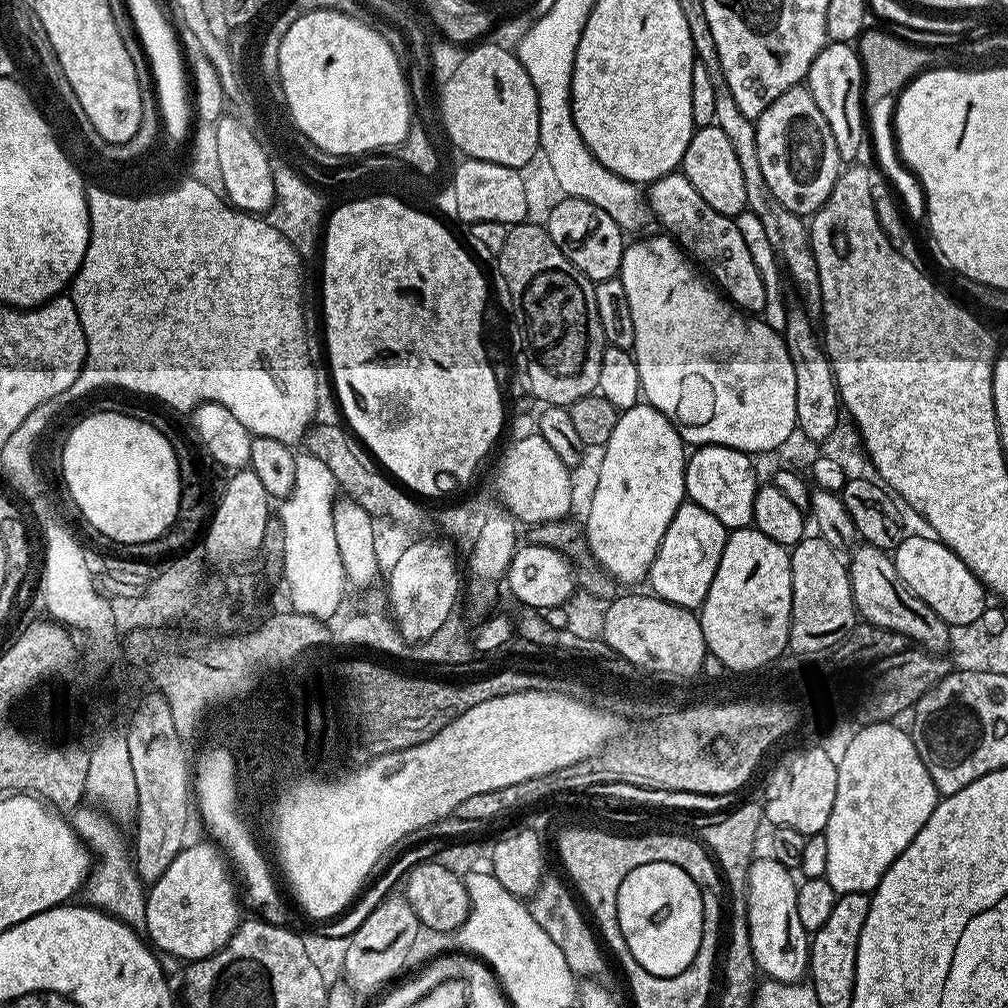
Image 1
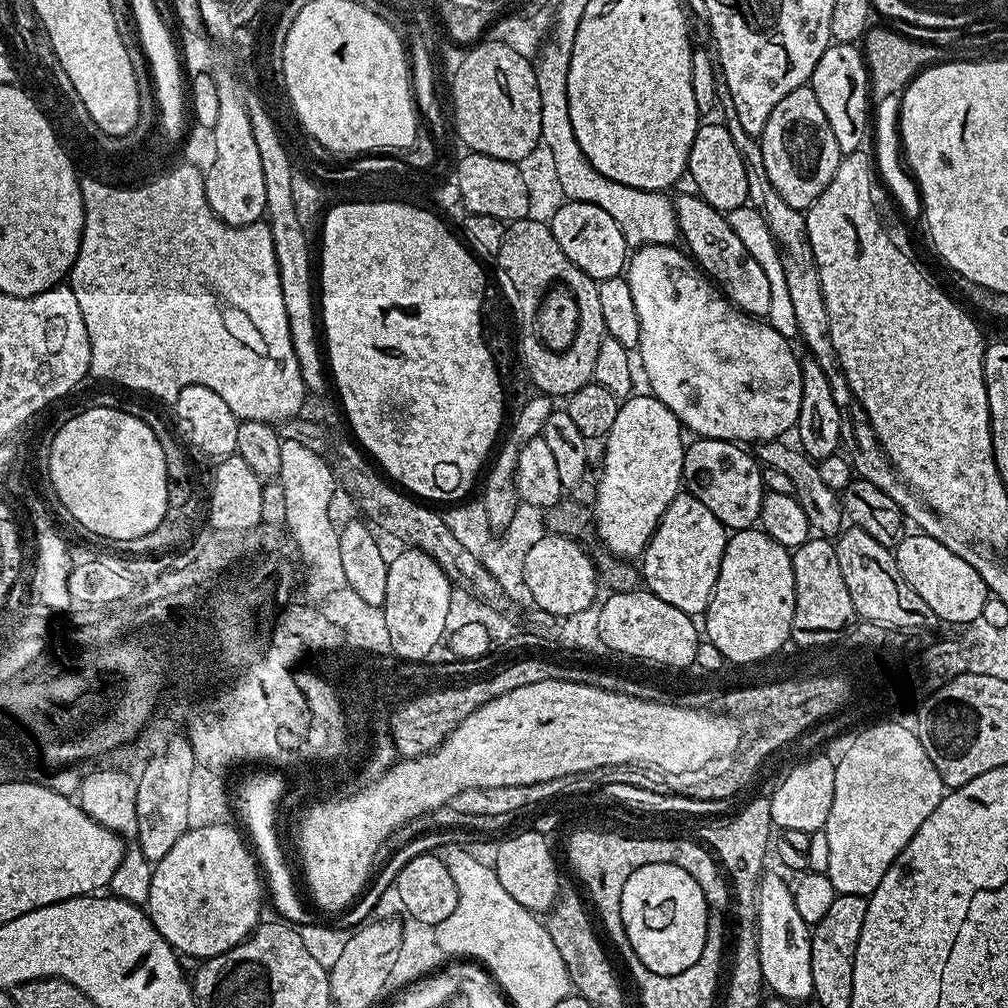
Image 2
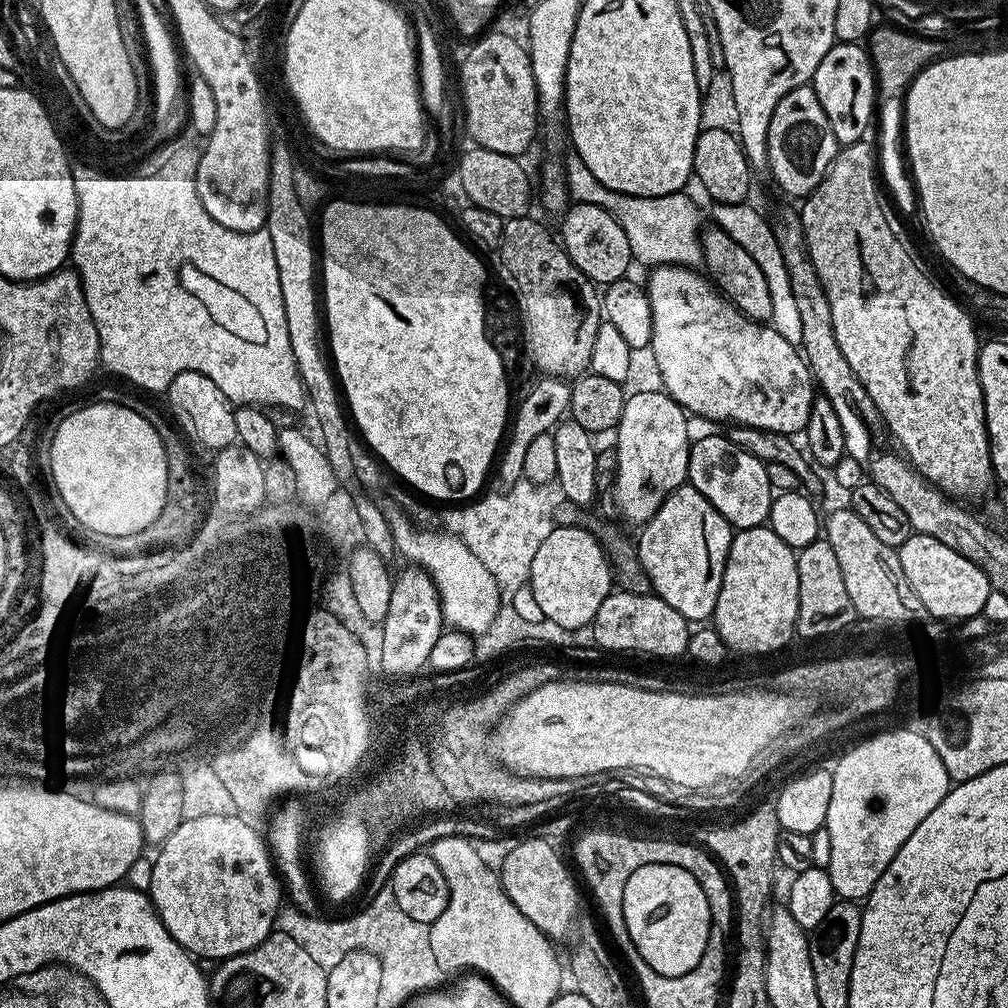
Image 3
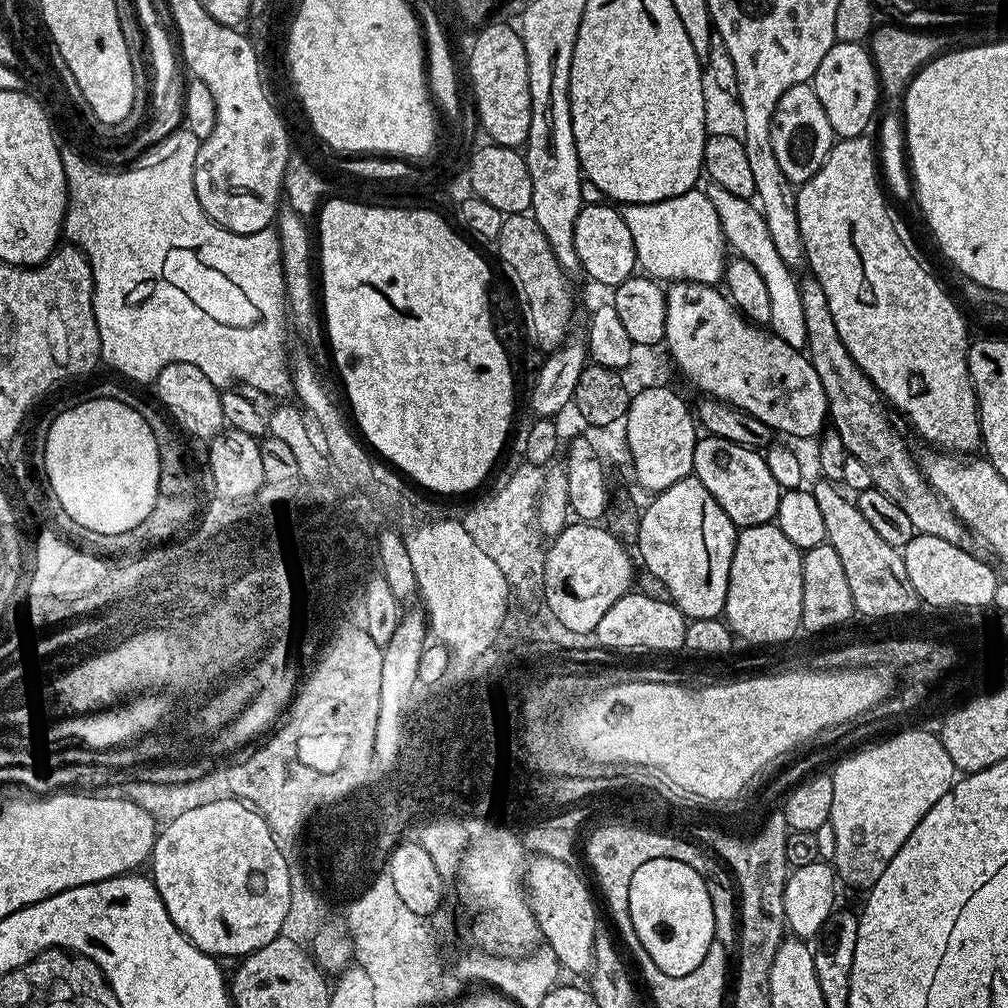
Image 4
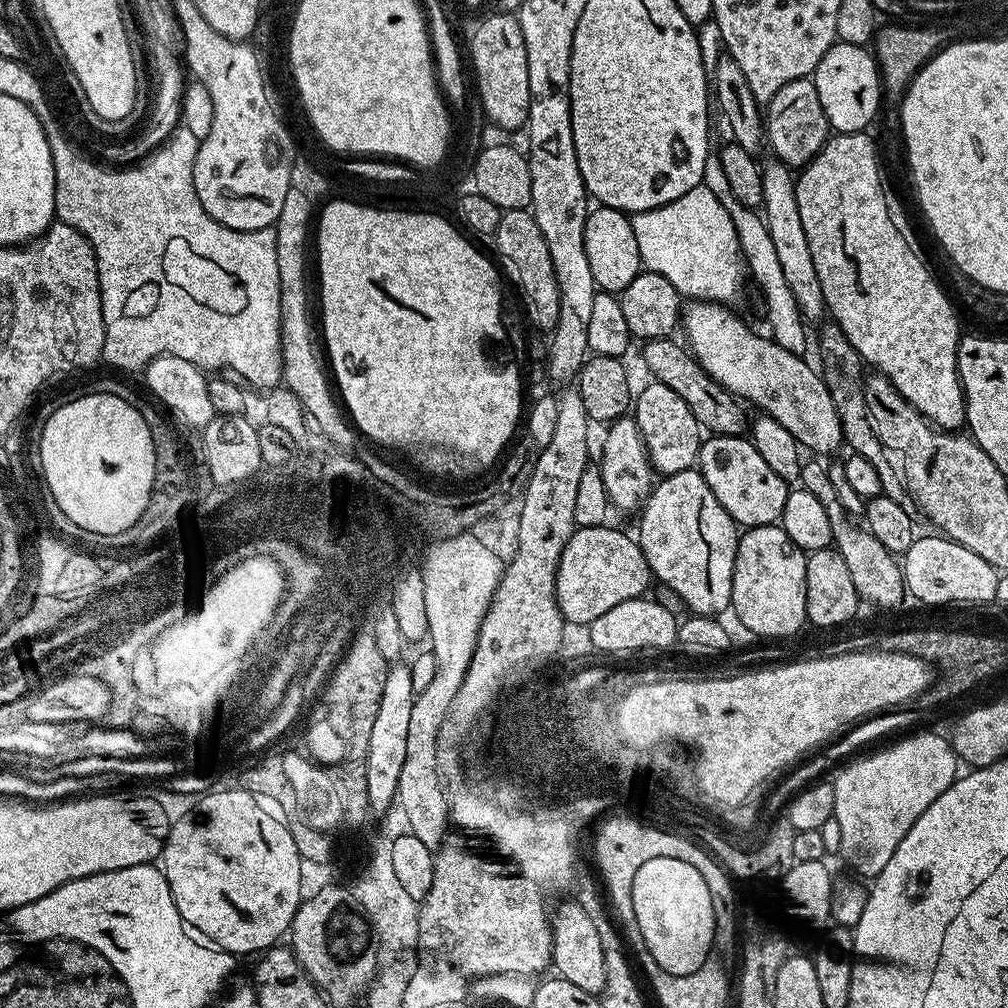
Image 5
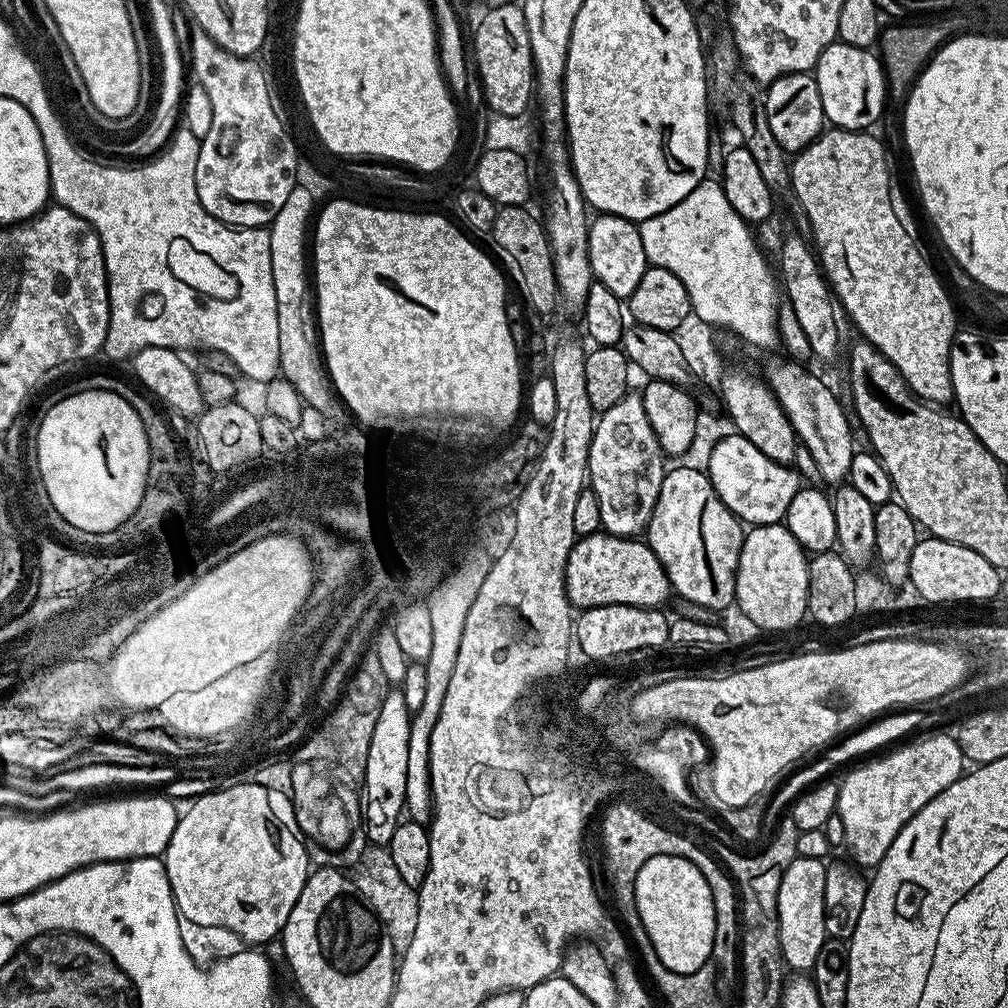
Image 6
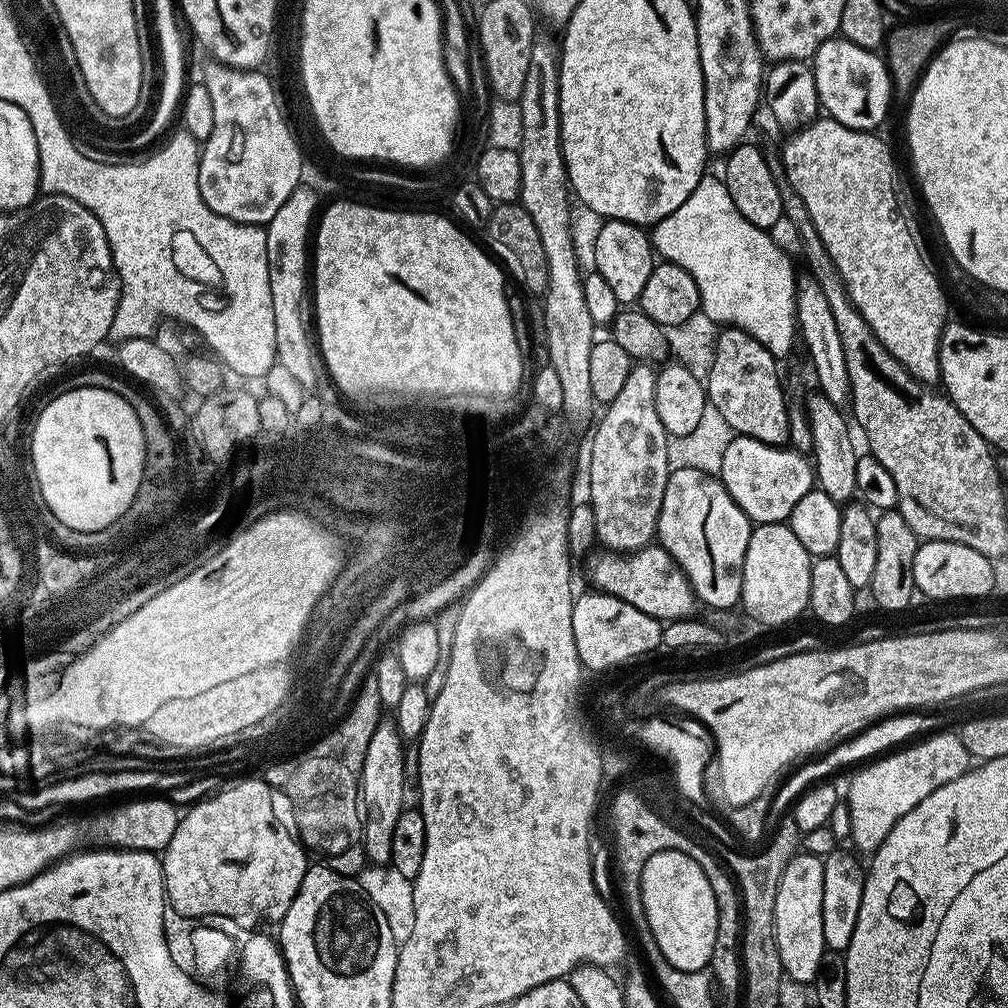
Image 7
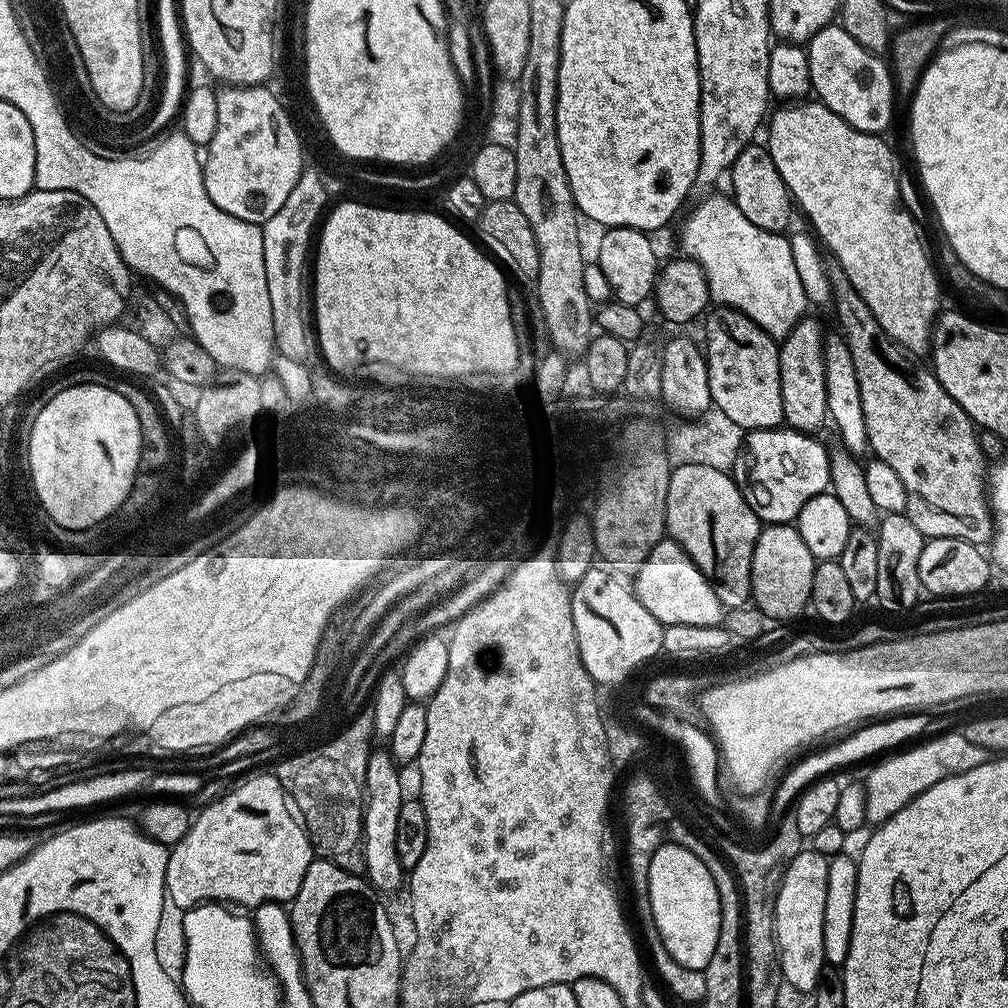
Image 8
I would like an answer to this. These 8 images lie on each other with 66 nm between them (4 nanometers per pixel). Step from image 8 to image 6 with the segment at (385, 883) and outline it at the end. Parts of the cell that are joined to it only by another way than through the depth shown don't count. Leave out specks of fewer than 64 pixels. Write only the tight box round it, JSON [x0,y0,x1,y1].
[362,691,412,845]

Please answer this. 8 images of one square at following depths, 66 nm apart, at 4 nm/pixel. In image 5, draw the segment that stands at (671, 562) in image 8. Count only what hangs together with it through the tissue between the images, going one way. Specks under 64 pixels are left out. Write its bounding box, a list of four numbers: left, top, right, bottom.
[556,527,653,625]

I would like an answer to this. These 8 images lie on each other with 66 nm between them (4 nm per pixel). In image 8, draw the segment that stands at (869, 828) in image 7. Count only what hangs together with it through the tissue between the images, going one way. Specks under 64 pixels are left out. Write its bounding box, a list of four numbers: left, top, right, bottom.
[863,730,990,826]

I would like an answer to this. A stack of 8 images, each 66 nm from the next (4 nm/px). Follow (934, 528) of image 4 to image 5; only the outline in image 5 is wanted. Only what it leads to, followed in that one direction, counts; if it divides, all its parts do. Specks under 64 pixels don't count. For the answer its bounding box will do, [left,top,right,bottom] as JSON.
[818,322,917,513]

